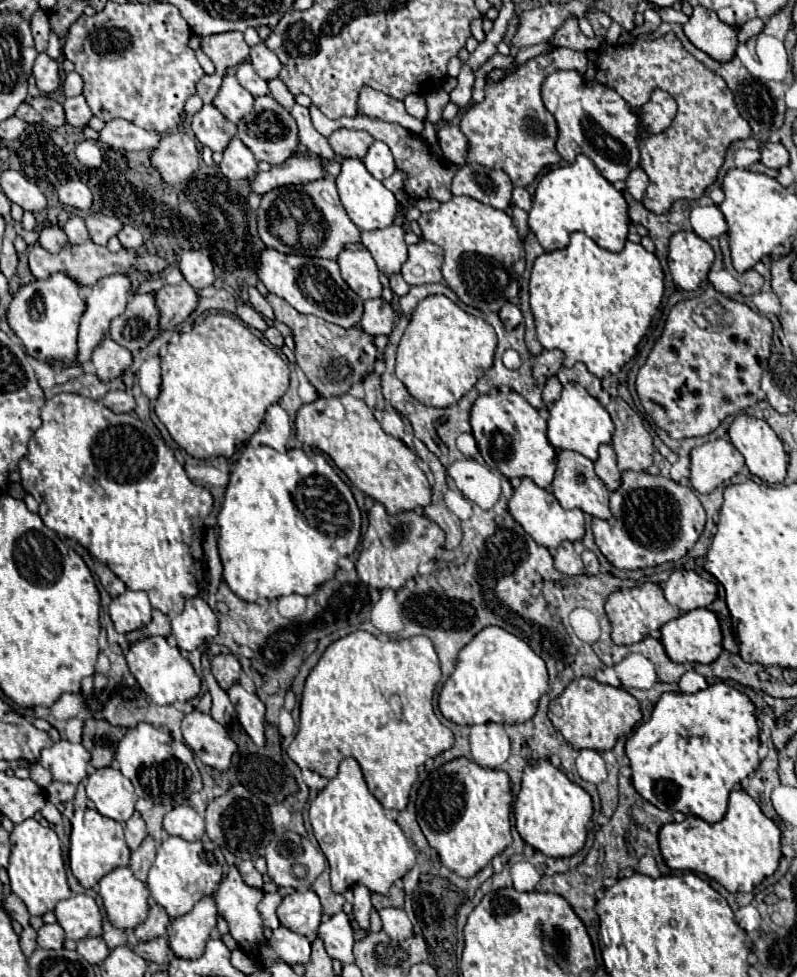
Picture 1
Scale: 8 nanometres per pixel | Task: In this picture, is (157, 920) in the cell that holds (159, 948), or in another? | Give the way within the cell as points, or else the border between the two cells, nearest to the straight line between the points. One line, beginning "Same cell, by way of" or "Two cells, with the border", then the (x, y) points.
Two cells, with the border (138, 942), (148, 942), (149, 940), (154, 940), (155, 938), (168, 937)

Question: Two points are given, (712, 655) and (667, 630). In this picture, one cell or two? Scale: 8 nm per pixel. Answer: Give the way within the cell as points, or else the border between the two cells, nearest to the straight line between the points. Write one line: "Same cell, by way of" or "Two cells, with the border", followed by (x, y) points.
Same cell, by way of (708, 655), (703, 646)

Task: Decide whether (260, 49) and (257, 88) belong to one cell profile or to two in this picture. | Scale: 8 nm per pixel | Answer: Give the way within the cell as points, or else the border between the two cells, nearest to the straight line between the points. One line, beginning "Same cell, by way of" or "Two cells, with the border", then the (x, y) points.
Two cells, with the border (248, 61), (253, 65), (255, 72), (257, 72), (257, 74), (263, 80), (268, 81)

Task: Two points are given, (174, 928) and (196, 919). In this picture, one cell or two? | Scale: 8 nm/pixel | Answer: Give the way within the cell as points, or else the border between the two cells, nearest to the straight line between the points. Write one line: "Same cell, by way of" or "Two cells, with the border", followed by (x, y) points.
Same cell, by way of (186, 927)

